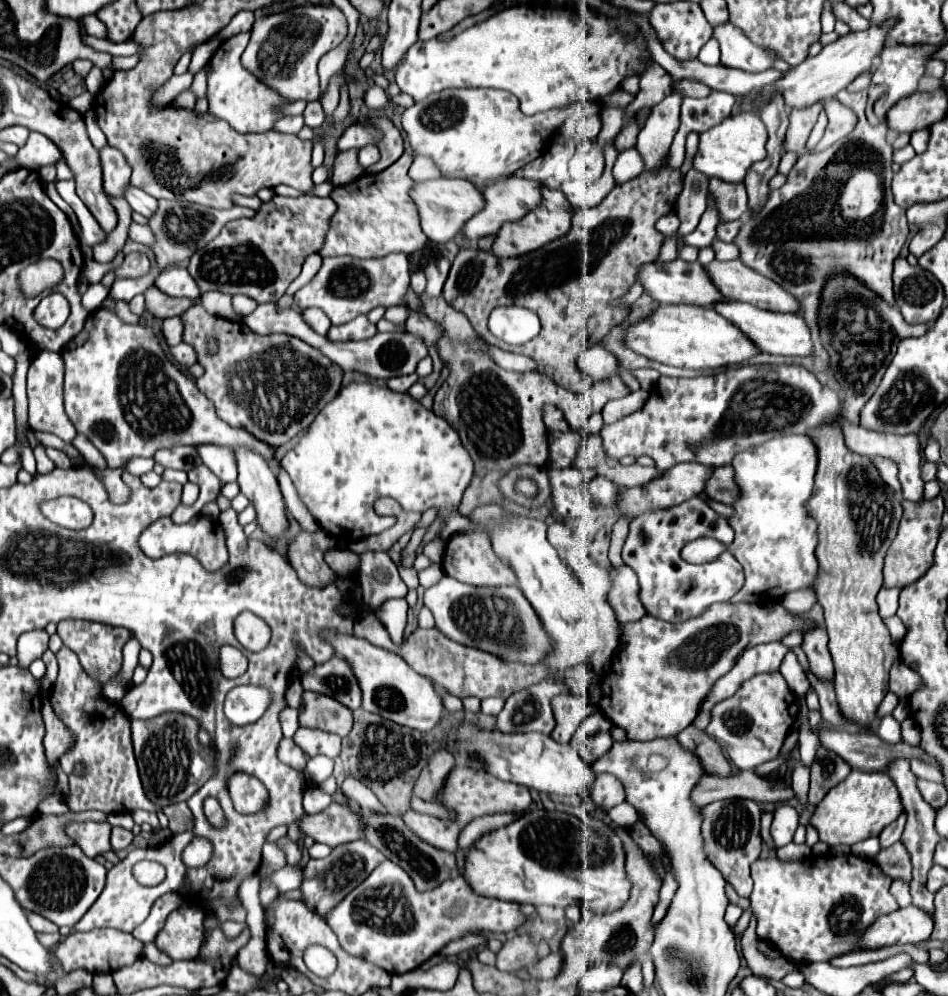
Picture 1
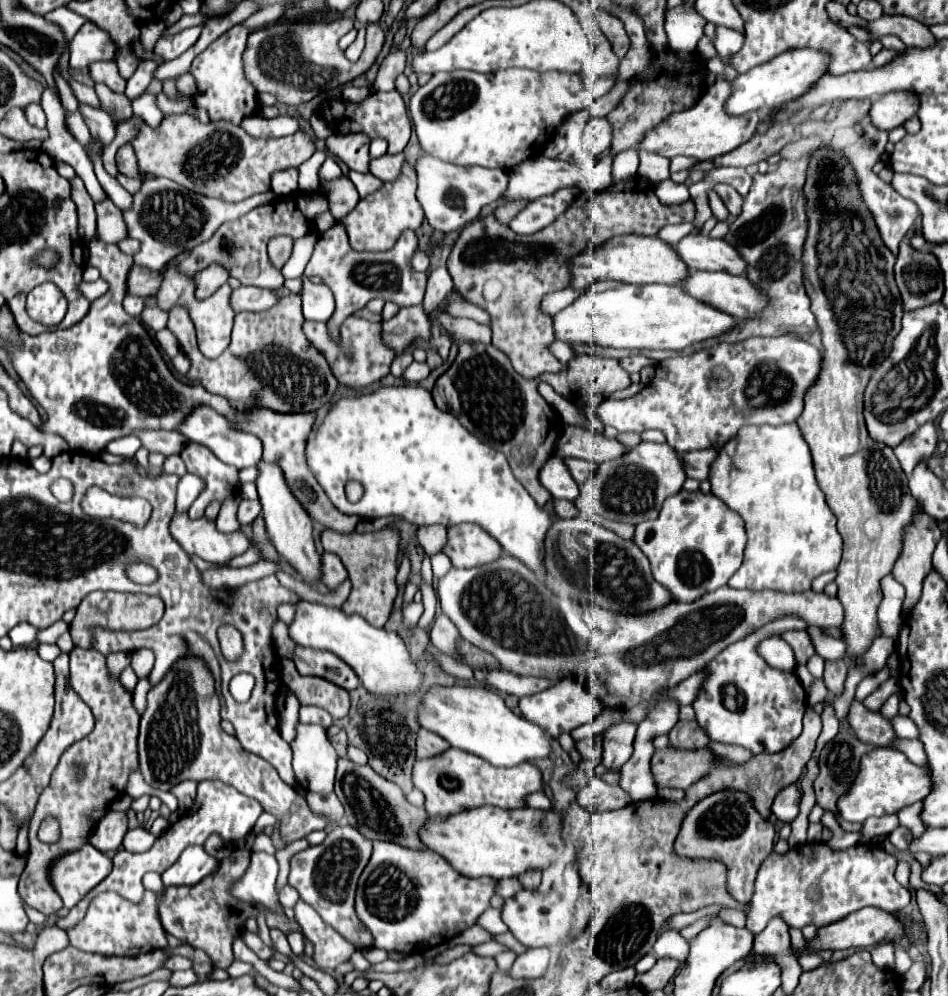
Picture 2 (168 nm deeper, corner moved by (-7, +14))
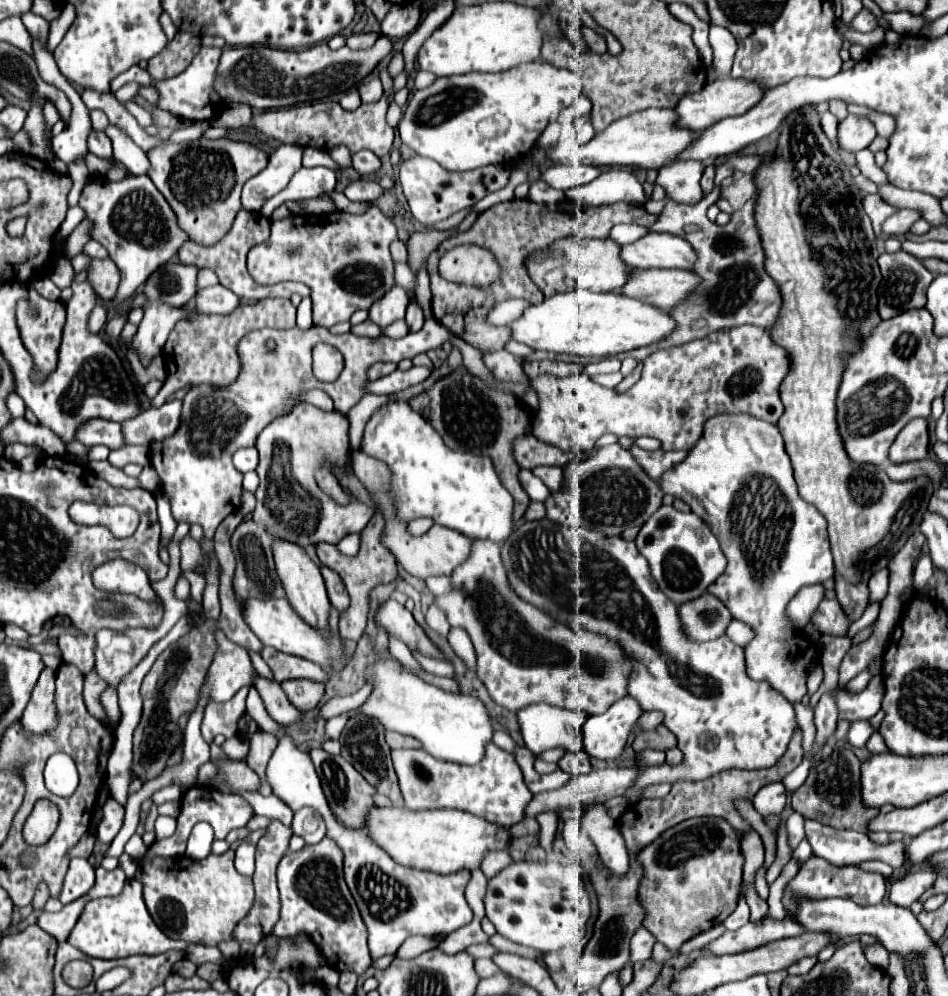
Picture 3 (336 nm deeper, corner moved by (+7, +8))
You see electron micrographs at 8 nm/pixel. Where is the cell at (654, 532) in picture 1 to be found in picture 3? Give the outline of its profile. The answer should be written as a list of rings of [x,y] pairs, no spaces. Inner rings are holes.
[[[662,505],[648,523],[642,525],[636,537],[636,547],[646,557],[650,573],[662,593],[676,605],[700,597],[726,569],[726,555],[722,555],[720,543],[710,527],[696,513],[684,513],[672,505]]]

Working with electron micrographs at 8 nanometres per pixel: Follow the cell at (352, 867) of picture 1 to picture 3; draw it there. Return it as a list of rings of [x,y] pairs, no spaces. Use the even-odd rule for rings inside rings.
[[[328,837],[316,845],[306,845],[302,851],[286,853],[278,863],[280,889],[280,919],[274,925],[276,937],[294,937],[306,933],[320,947],[326,963],[336,971],[354,971],[362,975],[370,967],[370,951],[366,945],[366,927],[358,907],[344,883],[342,849]]]

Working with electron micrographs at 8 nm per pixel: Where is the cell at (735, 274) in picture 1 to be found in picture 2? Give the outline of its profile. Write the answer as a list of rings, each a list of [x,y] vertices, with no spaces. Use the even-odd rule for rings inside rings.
[[[690,233],[672,245],[690,271],[726,271],[744,275],[744,259],[724,239]]]

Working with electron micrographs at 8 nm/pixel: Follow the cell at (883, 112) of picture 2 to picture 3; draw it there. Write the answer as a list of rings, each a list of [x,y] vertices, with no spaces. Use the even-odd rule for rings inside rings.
[[[848,115],[838,125],[838,143],[842,149],[846,149],[850,153],[866,149],[874,137],[876,137],[874,123],[868,117]]]

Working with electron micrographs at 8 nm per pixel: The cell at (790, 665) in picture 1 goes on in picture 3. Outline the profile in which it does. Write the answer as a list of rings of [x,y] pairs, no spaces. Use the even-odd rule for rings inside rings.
[[[740,621],[730,623],[730,625],[728,625],[726,635],[728,635],[734,643],[738,643],[740,647],[746,647],[746,643],[754,639],[754,631],[752,631],[746,623],[740,623]]]

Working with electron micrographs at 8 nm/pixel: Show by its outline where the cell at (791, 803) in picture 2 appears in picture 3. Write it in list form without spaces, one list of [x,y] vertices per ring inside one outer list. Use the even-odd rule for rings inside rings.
[[[770,783],[762,787],[754,797],[754,809],[762,817],[780,815],[786,807],[786,789],[782,783]]]

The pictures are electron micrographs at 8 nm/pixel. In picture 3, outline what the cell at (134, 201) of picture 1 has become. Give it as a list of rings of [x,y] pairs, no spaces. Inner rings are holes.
[[[92,131],[88,137],[88,151],[94,153],[100,159],[112,159],[112,151],[110,151],[110,139],[106,135],[102,135],[102,131]]]

